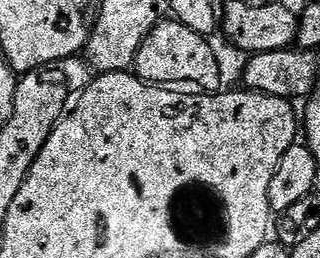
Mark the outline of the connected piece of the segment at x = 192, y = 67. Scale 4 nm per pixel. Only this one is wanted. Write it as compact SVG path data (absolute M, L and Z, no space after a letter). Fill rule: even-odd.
M164 18L151 31L141 50L137 50L134 75L144 80L146 84L190 86L203 94L218 93L223 76L219 73L219 60L211 49L211 43L208 37L189 30L189 26L185 26L180 20Z

